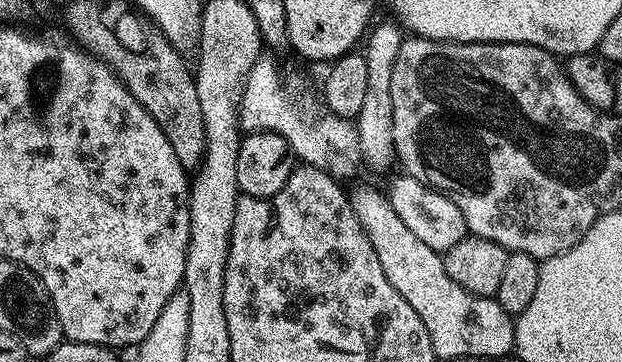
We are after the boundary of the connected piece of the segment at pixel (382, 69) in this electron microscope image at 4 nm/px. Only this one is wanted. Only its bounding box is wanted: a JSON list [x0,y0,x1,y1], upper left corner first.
[356,22,404,171]

